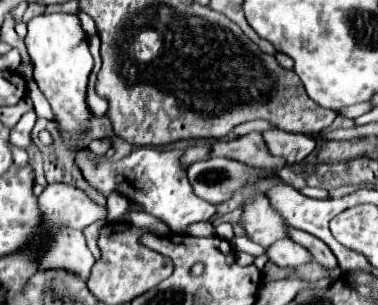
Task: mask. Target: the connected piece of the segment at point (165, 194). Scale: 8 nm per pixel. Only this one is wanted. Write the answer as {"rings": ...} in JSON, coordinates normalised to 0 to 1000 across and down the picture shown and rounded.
{"rings":[[[373,482],[352,495],[352,515],[331,515],[304,534],[251,534],[230,521],[209,489],[198,489],[198,528],[220,561],[220,580],[262,620],[278,646],[294,626],[310,626],[331,639],[352,666],[373,666],[389,698],[410,705],[431,731],[447,738],[458,764],[495,764],[495,744],[505,731],[553,725],[569,698],[569,679],[553,672],[537,652],[521,652],[511,639],[495,567],[479,554],[474,521],[484,508],[484,489],[452,489],[452,495],[415,495],[405,482]]]}

